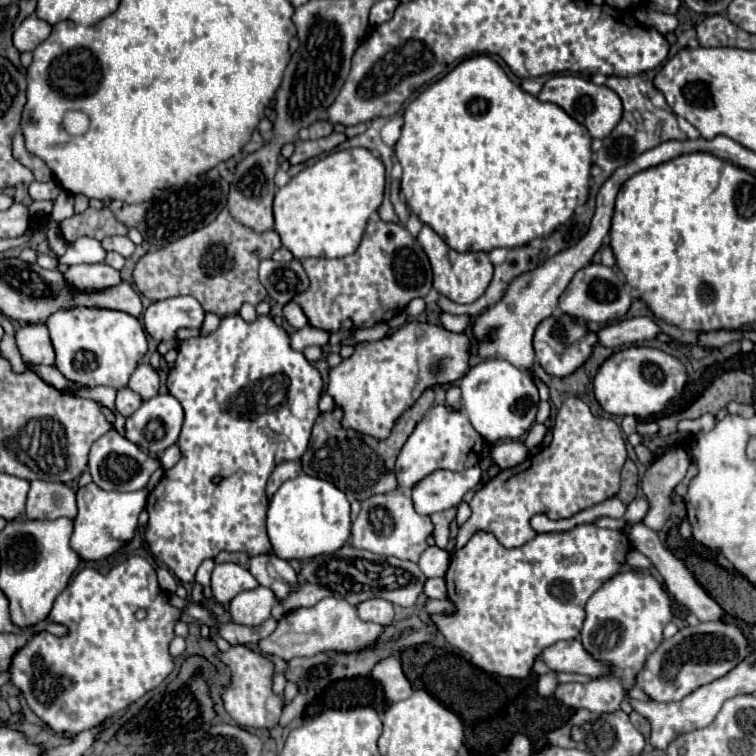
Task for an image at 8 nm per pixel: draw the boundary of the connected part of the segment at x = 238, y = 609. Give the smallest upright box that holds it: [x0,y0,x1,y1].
[230,585,278,625]

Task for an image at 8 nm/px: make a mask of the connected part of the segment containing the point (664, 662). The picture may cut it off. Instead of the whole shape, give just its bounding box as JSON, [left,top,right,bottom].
[636,621,748,701]

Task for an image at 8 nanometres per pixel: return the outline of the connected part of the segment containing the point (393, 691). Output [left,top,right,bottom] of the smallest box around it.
[372,657,412,701]

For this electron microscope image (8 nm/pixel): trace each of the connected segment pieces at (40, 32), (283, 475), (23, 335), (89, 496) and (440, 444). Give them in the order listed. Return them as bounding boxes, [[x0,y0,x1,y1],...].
[[14,15,52,53],[266,461,302,497],[16,325,56,365],[72,483,148,561],[398,405,484,489]]

